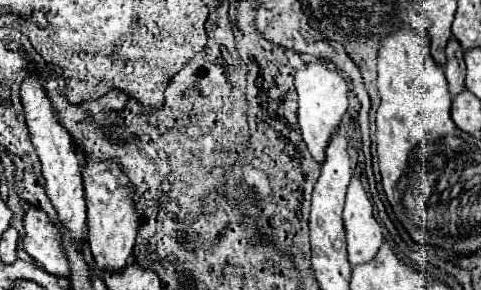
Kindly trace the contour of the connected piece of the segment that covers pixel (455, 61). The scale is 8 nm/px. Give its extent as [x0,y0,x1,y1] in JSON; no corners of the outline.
[443,37,465,97]

